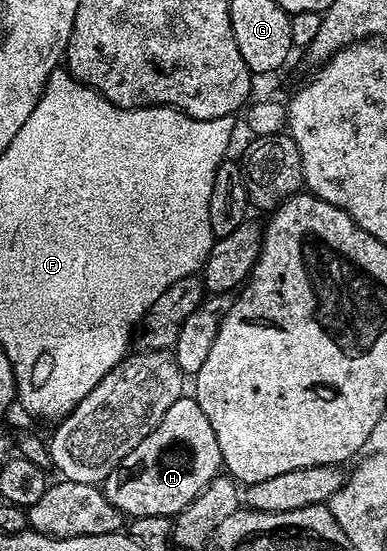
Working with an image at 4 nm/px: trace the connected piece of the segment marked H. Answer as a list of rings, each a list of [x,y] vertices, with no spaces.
[[[182,397],[174,401],[170,409],[166,409],[166,417],[158,421],[156,428],[134,449],[130,449],[126,457],[122,457],[120,464],[104,479],[102,490],[105,497],[119,511],[124,512],[125,516],[170,515],[175,517],[182,509],[186,509],[186,505],[190,505],[190,501],[194,501],[194,497],[198,497],[198,493],[202,493],[202,489],[206,489],[206,485],[210,485],[210,481],[221,474],[221,471],[218,437],[214,437],[214,429],[210,421],[206,421],[206,413],[202,413],[195,398]]]

